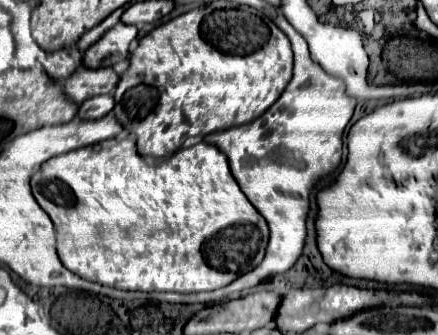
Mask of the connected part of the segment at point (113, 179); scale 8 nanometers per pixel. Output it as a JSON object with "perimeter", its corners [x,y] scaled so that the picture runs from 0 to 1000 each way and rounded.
{"perimeter":[[[281,388],[249,418],[212,436],[194,436],[185,448],[167,448],[158,460],[139,460],[130,472],[116,472],[94,490],[94,501],[71,531],[71,567],[84,597],[84,609],[112,639],[112,651],[126,669],[130,693],[130,758],[153,806],[167,818],[221,842],[235,854],[272,860],[272,866],[317,866],[317,872],[413,872],[413,878],[441,878],[441,872],[473,872],[495,866],[518,848],[527,848],[537,830],[555,824],[559,812],[573,812],[587,800],[605,764],[605,740],[614,722],[614,681],[605,651],[578,621],[578,609],[564,597],[564,585],[550,573],[546,549],[527,525],[523,490],[514,460],[477,430],[445,430],[436,442],[413,442],[368,490],[331,484],[331,466],[313,442],[313,406],[295,388]]]}

